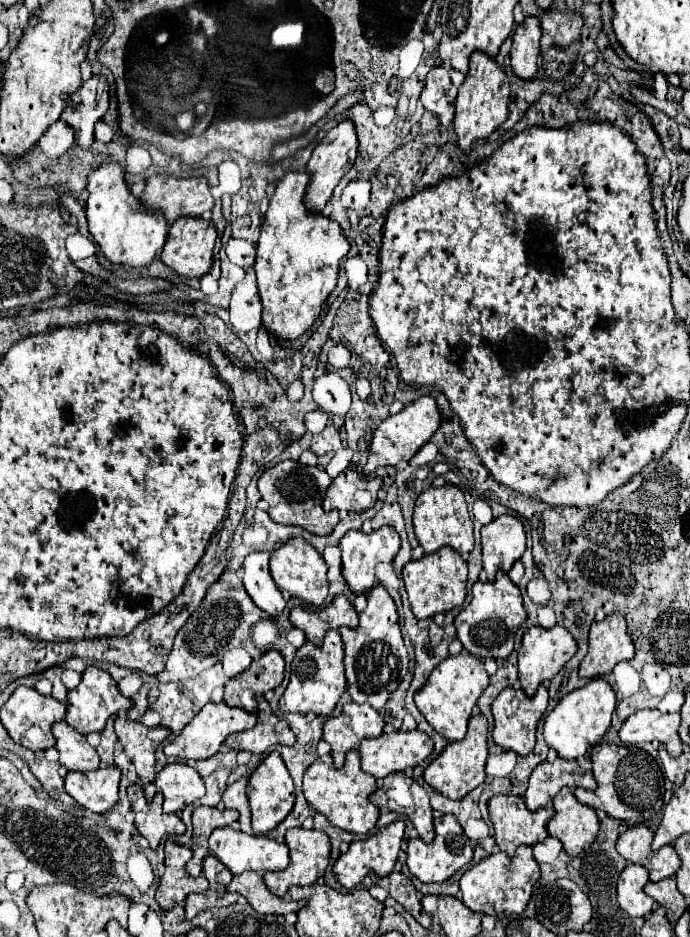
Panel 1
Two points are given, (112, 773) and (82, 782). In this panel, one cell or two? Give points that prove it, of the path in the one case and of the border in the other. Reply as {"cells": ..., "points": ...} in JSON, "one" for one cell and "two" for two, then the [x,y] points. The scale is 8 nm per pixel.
{"cells":"one","points":[[102,791],[86,784]]}

